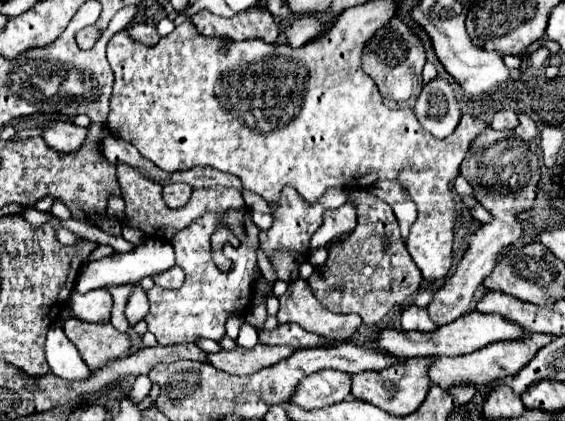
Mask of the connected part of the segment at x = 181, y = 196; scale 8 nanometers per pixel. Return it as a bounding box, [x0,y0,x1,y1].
[163,183,193,209]

